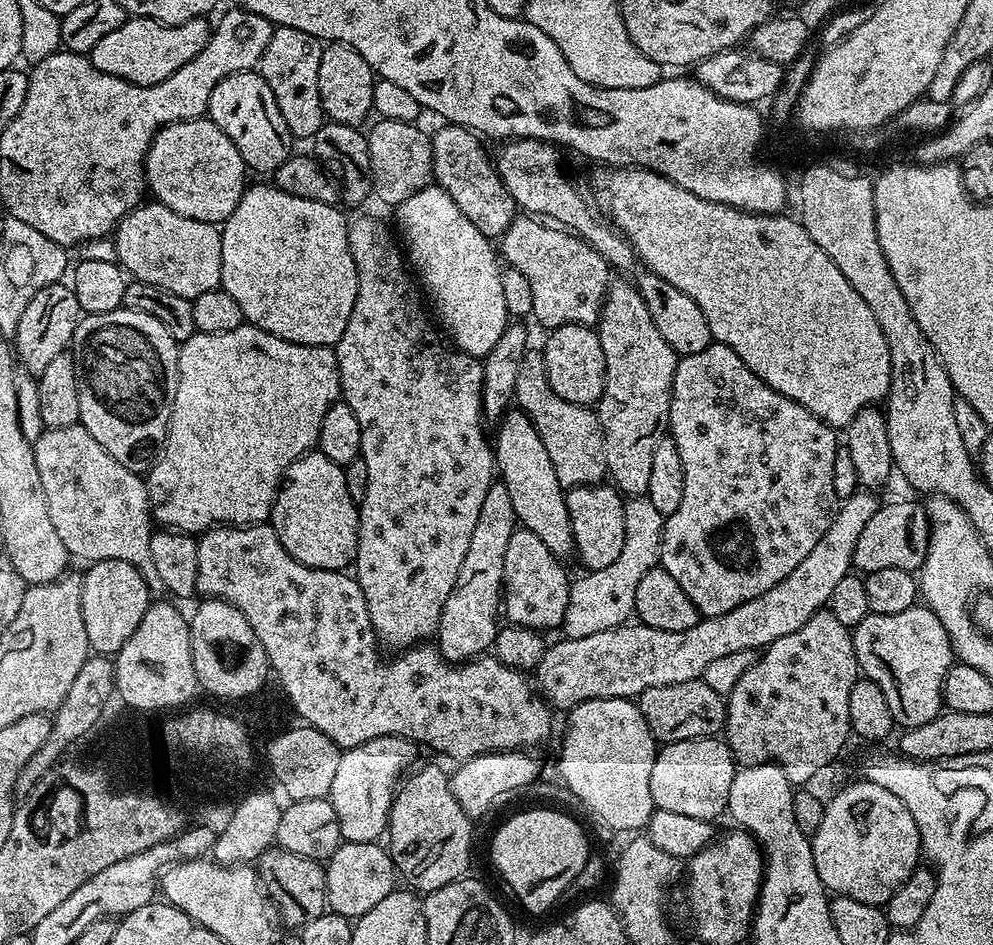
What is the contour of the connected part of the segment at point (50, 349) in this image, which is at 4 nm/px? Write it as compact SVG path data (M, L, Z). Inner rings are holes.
M64 282L46 286L34 294L23 311L14 335L14 356L23 371L38 374L58 354L69 351L72 335L82 318L74 290Z

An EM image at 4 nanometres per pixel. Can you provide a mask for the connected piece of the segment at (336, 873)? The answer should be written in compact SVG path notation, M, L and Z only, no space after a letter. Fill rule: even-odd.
M344 842L326 861L326 894L328 908L349 918L366 915L382 898L386 898L397 887L398 873L392 857L380 842Z

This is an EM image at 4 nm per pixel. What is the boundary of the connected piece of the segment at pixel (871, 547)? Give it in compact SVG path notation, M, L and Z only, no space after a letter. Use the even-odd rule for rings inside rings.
M912 500L881 503L874 518L866 522L866 527L858 537L852 563L864 574L874 570L906 570L915 573L924 564L928 553L928 529L928 509L923 503L915 504Z

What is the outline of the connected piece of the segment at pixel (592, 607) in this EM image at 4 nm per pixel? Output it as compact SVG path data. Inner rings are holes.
M646 496L631 497L624 504L624 517L626 525L626 539L622 542L622 551L618 554L615 562L604 566L600 570L583 573L583 577L576 579L569 585L566 614L563 615L561 631L569 639L586 638L587 635L598 634L601 630L608 630L619 627L625 623L635 611L634 597L638 590L638 583L642 576L648 573L651 568L659 565L661 536L664 533L665 517L662 517L658 510L649 502Z

